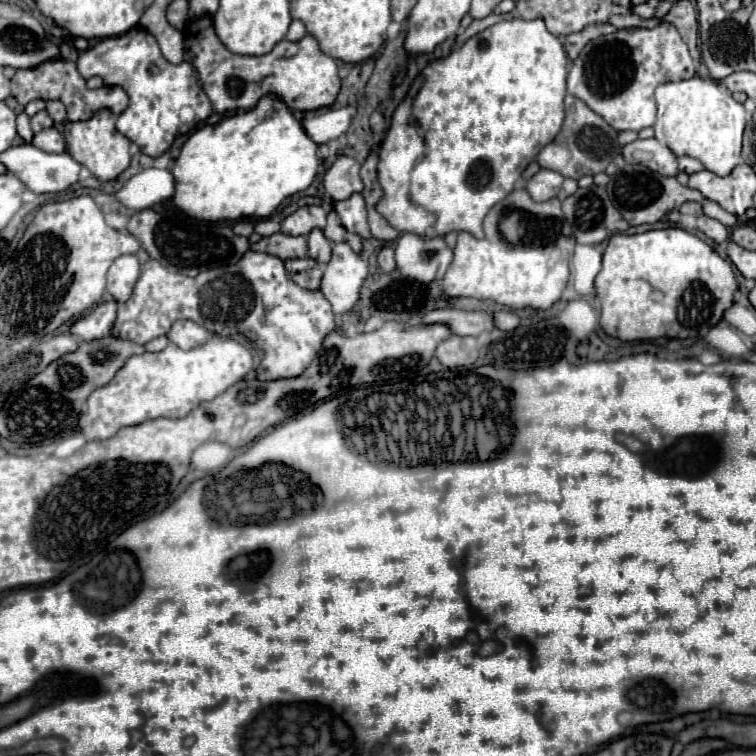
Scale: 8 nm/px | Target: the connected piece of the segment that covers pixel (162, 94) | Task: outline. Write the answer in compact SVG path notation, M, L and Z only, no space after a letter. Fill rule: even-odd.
M132 28L124 36L104 38L96 46L80 52L78 58L78 72L82 78L88 80L100 76L108 86L122 86L130 96L130 106L118 116L116 130L124 134L130 142L138 144L146 156L162 156L172 142L180 134L188 134L200 122L212 114L212 106L204 90L198 86L196 70L190 62L170 64L160 48L156 38L146 28ZM182 108L194 108L194 120L184 122L180 118Z

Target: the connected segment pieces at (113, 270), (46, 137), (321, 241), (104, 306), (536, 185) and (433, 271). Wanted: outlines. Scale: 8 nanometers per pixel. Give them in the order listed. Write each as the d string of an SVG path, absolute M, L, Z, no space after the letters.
M120 256L112 262L106 276L106 290L114 300L128 300L132 288L140 276L140 264L136 256Z
M46 128L44 132L36 134L32 144L44 152L64 152L66 150L66 144L64 144L64 138L62 134L56 130L56 128Z
M314 228L310 234L308 234L308 256L312 256L318 264L326 264L330 260L330 254L332 254L332 244L330 240L322 234L320 228Z
M102 302L90 314L74 320L68 326L68 334L74 334L82 340L100 340L110 334L112 322L116 316L116 302Z
M540 170L538 174L534 174L526 182L526 190L532 196L532 200L536 200L536 202L550 200L550 198L558 196L562 182L564 182L564 178L558 172L554 172L554 170Z
M402 234L396 240L396 264L404 276L420 282L442 278L452 262L452 250L444 238L422 240L416 234Z

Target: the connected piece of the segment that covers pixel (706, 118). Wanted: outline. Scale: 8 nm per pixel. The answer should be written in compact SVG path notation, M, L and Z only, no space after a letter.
M700 76L682 82L660 84L656 88L656 138L660 140L664 134L664 144L676 156L692 156L716 176L728 176L736 164L746 164L740 156L740 148L744 146L744 130L754 116L754 112L746 110L746 102L752 100L746 95L746 101L740 104L722 84L702 80Z

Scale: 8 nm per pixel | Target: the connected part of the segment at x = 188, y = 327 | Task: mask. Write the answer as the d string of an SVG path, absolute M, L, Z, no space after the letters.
M178 320L172 324L170 332L166 334L168 340L172 344L176 344L178 348L182 350L190 350L190 348L196 348L200 344L204 344L206 340L210 340L214 334L208 332L206 328L200 328L196 322L192 320Z

